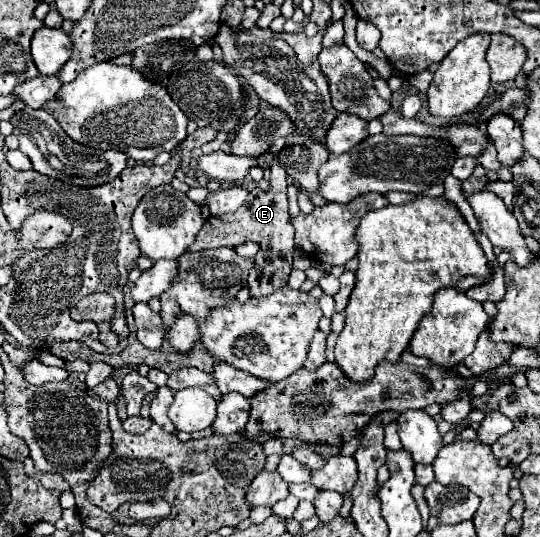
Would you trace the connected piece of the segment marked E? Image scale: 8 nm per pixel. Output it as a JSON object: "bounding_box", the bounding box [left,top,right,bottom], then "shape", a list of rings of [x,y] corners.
{"bounding_box":[190,159,294,297],"shape":[[[274,159],[272,167],[272,181],[270,189],[252,189],[244,201],[244,205],[236,213],[228,213],[224,217],[208,217],[202,231],[198,233],[194,247],[190,251],[202,251],[210,247],[236,247],[238,243],[254,241],[260,245],[258,255],[254,257],[254,267],[248,275],[248,287],[252,297],[268,295],[282,285],[286,285],[288,275],[292,271],[292,257],[294,257],[294,229],[288,215],[288,201],[286,201],[286,171]]]}

